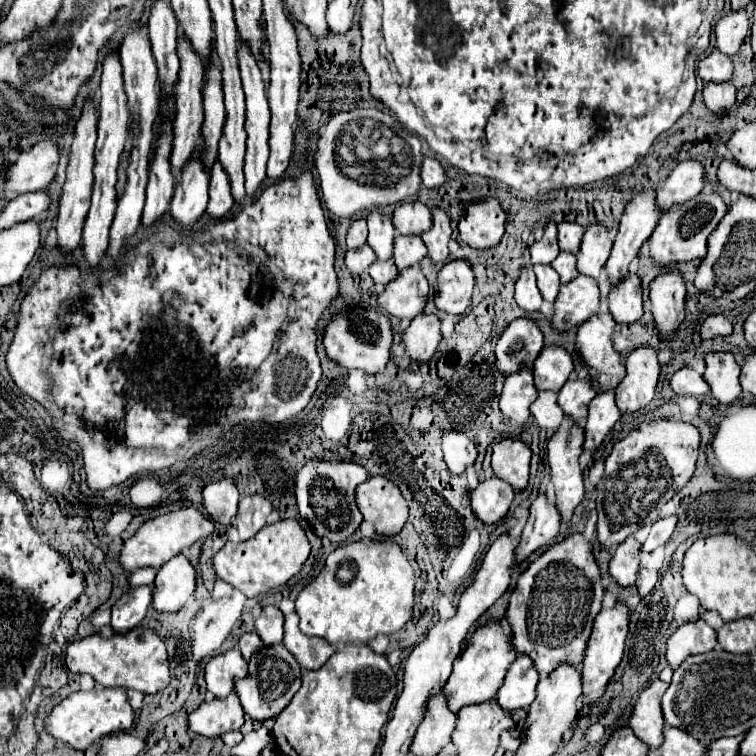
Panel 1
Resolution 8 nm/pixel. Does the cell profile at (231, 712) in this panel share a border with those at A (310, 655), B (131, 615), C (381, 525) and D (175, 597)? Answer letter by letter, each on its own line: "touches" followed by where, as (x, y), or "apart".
A: apart
B: apart
C: apart
D: apart

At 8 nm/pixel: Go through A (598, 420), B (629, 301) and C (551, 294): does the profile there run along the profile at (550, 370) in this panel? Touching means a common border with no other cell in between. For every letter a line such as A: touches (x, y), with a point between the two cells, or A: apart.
A: apart
B: apart
C: apart

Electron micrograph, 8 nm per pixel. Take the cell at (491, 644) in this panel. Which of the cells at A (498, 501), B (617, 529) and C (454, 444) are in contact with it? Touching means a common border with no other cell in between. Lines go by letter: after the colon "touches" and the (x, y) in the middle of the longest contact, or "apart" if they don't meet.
A: apart
B: apart
C: apart

